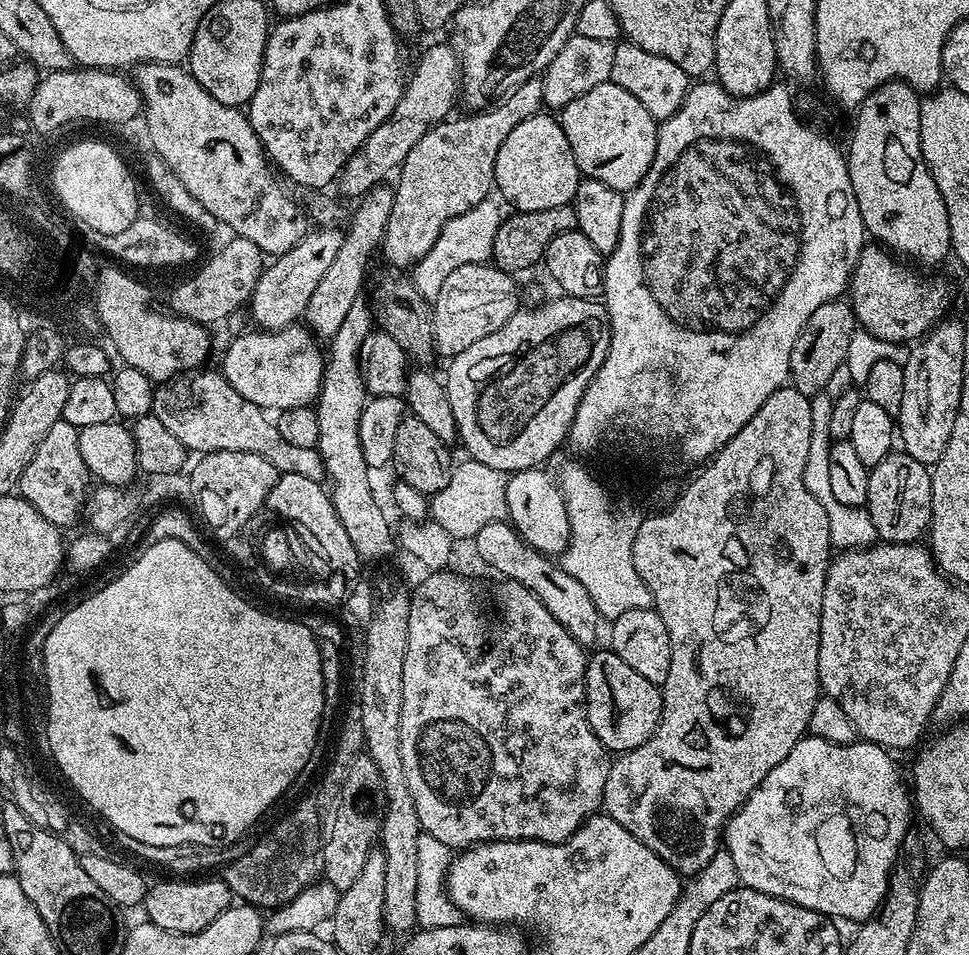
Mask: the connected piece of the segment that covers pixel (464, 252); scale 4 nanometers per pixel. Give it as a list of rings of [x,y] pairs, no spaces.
[[[489,198],[478,202],[466,214],[458,214],[458,218],[450,218],[446,226],[442,226],[442,234],[438,234],[438,242],[430,246],[428,253],[421,258],[411,269],[410,279],[412,285],[422,294],[422,298],[434,302],[438,298],[438,290],[442,290],[442,282],[446,277],[458,270],[458,266],[470,266],[471,264],[487,264],[492,259],[492,247],[494,246],[494,234],[498,234],[498,226],[502,219],[502,211]]]

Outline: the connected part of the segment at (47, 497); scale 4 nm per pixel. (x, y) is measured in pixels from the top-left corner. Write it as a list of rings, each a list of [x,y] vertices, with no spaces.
[[[63,418],[54,422],[39,443],[34,458],[22,471],[18,485],[19,495],[23,496],[26,502],[30,502],[30,506],[34,506],[34,510],[38,510],[38,514],[42,514],[46,522],[61,530],[67,530],[79,516],[81,519],[82,509],[90,492],[88,467],[78,451],[79,433],[80,429],[70,426],[70,422]]]

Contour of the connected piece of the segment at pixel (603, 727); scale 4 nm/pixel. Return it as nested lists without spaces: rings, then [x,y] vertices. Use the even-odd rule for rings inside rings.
[[[604,650],[588,656],[584,675],[584,705],[590,730],[594,730],[598,742],[602,742],[609,753],[623,754],[642,746],[652,737],[662,714],[664,694],[657,685],[646,682],[642,674],[630,670],[618,654]]]

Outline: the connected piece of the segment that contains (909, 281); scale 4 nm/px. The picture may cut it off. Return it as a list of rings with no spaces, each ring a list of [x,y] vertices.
[[[872,242],[860,251],[856,269],[852,271],[850,303],[856,323],[885,345],[917,341],[947,315],[945,288],[930,280],[918,282],[917,276],[902,264],[905,263],[898,261],[889,249]]]

